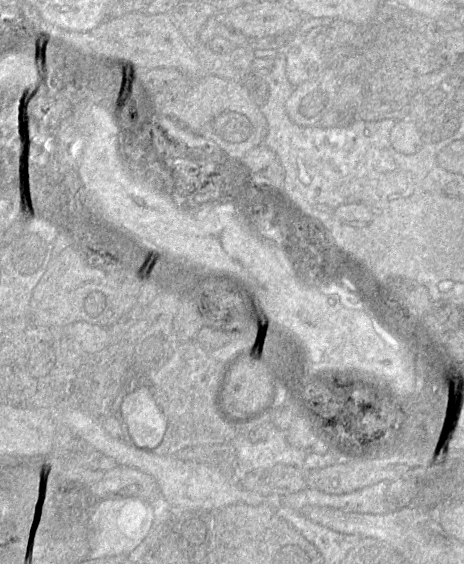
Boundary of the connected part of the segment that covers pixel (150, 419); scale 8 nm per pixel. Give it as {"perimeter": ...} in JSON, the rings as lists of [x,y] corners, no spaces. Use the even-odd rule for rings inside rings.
{"perimeter":[[[150,386],[127,392],[120,404],[120,422],[125,430],[125,439],[142,449],[155,449],[159,446],[167,429],[167,418],[154,398]]]}

